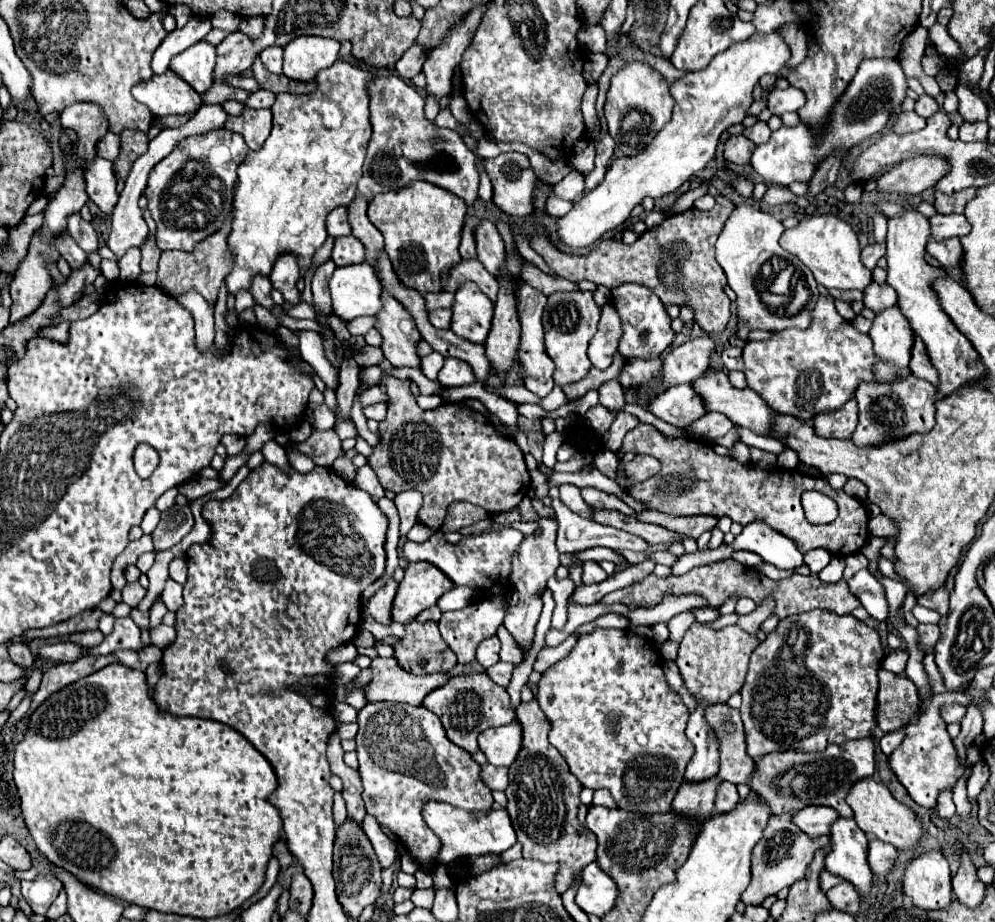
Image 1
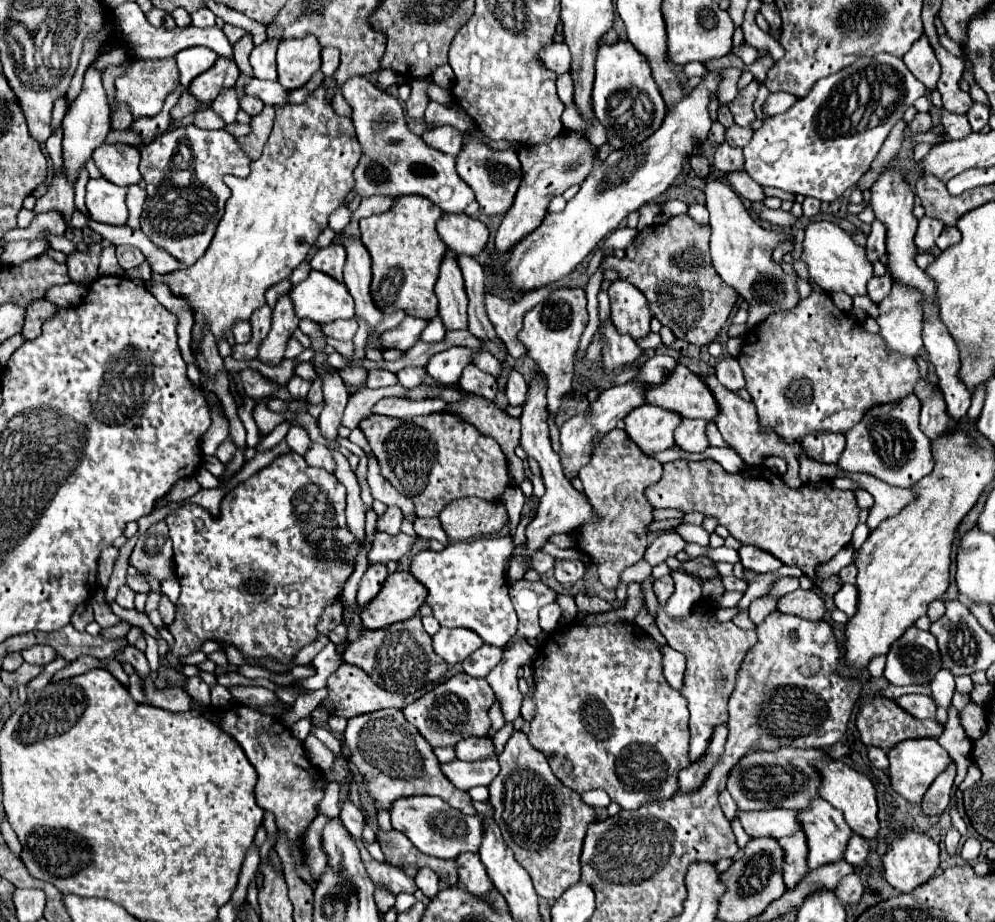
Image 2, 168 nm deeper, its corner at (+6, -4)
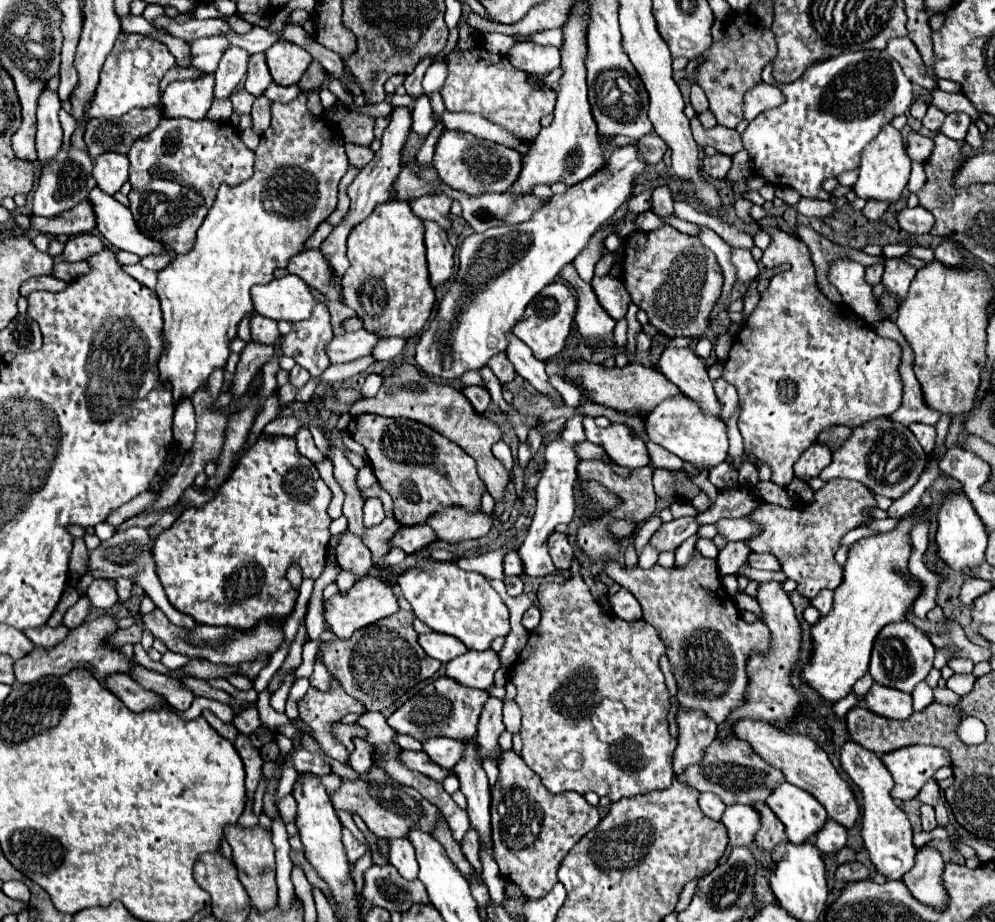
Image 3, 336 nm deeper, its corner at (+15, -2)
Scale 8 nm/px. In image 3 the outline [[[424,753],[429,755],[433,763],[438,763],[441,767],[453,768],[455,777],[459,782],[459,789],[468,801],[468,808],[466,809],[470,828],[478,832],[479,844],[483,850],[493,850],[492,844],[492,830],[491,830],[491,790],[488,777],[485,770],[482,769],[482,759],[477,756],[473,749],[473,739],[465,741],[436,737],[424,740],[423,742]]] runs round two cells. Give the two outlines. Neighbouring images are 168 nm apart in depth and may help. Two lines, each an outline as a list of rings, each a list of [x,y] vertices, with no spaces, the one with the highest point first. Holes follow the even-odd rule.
[[[436,737],[423,742],[424,753],[429,755],[433,763],[446,769],[456,766],[464,757],[466,749],[465,741],[452,738]]]
[[[473,739],[465,740],[467,749],[464,757],[453,767],[459,789],[468,801],[466,809],[470,828],[478,832],[483,850],[493,850],[491,830],[491,790],[482,759],[473,749]]]

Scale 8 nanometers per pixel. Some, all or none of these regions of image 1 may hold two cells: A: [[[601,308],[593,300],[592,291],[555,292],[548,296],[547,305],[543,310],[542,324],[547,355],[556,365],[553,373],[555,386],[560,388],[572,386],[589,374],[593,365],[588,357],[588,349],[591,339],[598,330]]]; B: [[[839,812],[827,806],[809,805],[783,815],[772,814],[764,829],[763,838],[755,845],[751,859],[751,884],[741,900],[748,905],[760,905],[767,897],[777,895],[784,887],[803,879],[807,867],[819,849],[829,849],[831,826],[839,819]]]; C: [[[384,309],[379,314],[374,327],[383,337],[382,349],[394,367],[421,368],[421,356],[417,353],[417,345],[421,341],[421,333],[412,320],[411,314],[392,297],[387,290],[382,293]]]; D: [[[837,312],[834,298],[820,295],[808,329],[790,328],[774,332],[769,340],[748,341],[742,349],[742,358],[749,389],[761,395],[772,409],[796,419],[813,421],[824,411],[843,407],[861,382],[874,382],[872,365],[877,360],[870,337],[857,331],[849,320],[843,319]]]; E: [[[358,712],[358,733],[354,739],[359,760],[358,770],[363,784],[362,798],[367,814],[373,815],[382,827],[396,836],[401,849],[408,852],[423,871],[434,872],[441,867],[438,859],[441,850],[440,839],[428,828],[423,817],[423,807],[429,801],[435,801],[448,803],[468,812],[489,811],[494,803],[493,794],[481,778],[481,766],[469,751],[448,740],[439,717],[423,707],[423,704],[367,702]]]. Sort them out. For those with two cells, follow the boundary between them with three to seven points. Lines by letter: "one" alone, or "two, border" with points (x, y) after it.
A: one
B: two, border (796, 810), (791, 818), (804, 832), (811, 836), (820, 834), (829, 836)
C: one
D: one
E: one

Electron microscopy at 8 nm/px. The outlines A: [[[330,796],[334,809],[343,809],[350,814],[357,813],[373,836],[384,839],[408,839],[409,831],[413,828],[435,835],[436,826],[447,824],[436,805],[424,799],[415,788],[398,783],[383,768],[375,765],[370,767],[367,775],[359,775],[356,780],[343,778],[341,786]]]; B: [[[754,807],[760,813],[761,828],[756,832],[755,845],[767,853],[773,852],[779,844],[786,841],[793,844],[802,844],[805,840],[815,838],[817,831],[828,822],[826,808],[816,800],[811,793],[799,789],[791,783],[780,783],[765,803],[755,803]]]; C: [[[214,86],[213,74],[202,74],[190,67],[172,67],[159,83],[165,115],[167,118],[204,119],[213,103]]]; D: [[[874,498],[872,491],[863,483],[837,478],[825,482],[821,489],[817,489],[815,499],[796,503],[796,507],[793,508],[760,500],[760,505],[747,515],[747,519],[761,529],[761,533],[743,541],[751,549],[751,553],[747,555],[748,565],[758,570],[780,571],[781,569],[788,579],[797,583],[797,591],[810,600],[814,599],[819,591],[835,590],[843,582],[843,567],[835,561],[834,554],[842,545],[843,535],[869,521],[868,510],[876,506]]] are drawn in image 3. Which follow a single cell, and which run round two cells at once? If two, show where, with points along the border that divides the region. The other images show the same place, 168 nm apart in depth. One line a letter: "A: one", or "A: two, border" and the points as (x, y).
A: one
B: two, border (766, 803), (782, 823), (787, 840)
C: two, border (203, 74), (195, 78), (174, 80), (162, 93)
D: two, border (751, 552), (769, 552), (777, 560), (781, 568)

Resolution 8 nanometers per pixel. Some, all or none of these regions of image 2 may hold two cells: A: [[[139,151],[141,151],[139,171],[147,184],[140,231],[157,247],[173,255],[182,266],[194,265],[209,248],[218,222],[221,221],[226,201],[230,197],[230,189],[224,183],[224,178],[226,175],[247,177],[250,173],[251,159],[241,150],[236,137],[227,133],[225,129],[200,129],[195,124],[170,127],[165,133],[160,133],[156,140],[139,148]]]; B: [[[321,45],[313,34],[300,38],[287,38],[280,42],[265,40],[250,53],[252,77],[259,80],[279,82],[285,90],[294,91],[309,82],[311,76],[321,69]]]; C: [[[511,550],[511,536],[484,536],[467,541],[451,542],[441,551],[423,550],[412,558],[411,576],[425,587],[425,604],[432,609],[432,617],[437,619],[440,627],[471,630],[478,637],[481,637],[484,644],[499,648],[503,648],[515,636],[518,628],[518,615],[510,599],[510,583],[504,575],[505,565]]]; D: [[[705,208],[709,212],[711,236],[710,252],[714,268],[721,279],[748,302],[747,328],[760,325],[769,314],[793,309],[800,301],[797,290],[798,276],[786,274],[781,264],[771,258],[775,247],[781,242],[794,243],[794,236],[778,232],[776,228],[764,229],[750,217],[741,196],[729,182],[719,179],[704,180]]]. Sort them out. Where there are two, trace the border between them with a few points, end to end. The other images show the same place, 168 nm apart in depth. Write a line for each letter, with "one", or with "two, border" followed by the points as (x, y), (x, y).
A: one
B: two, border (278, 42), (275, 49), (275, 66), (278, 81)
C: one
D: one

